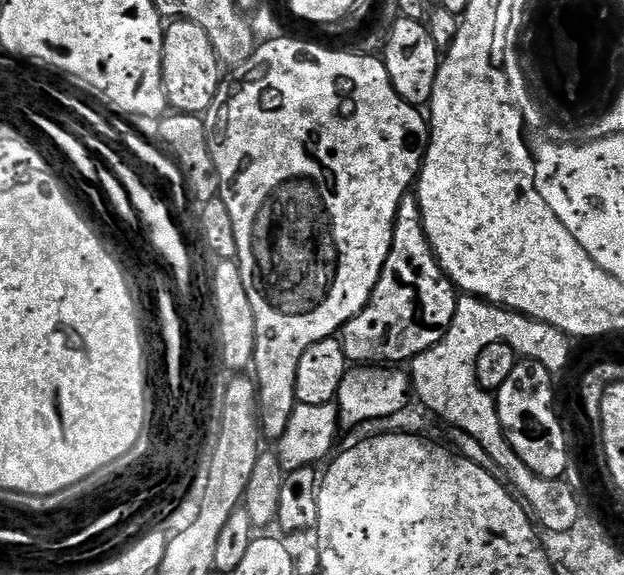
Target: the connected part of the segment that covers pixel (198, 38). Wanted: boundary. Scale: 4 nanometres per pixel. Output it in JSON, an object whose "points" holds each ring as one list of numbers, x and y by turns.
{"points":[[170,20,162,34,162,77,166,91,166,103,174,112,183,112,193,116,202,116,212,106,214,96,224,79,224,66,218,60,216,50,212,50,212,41,208,34,196,26,196,22]]}

